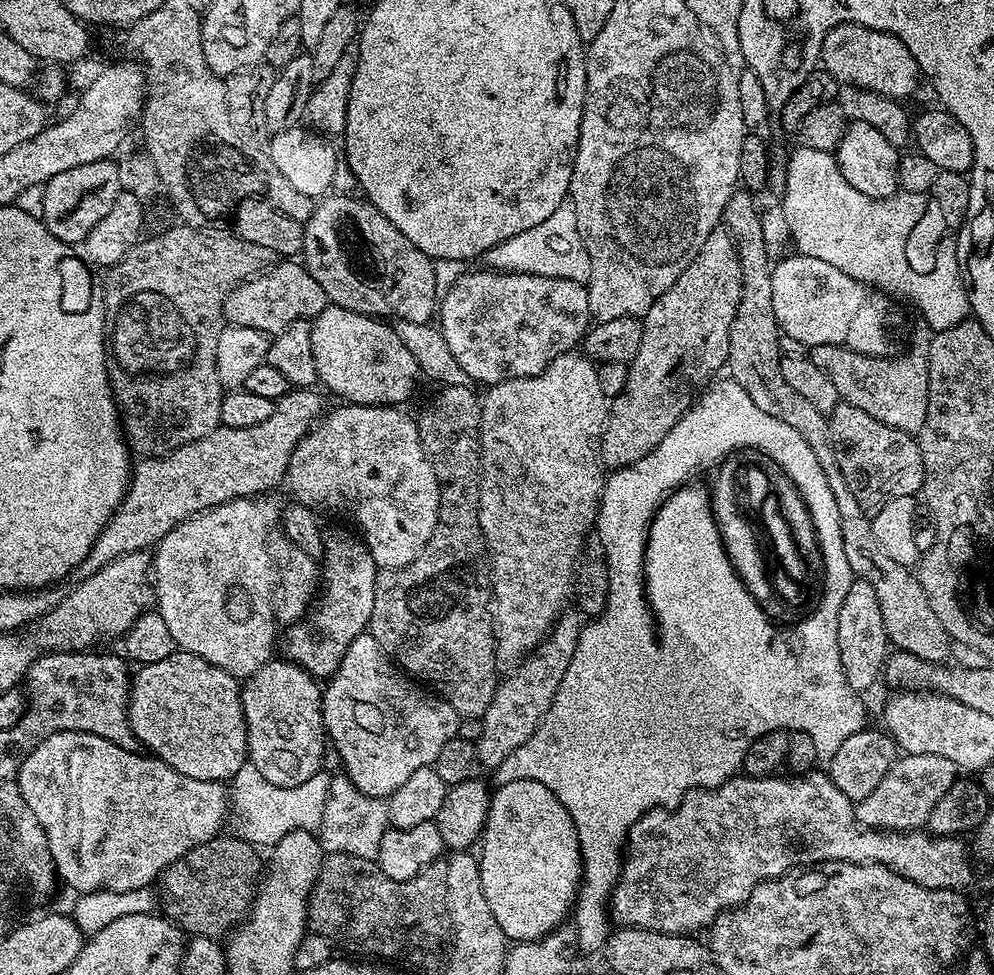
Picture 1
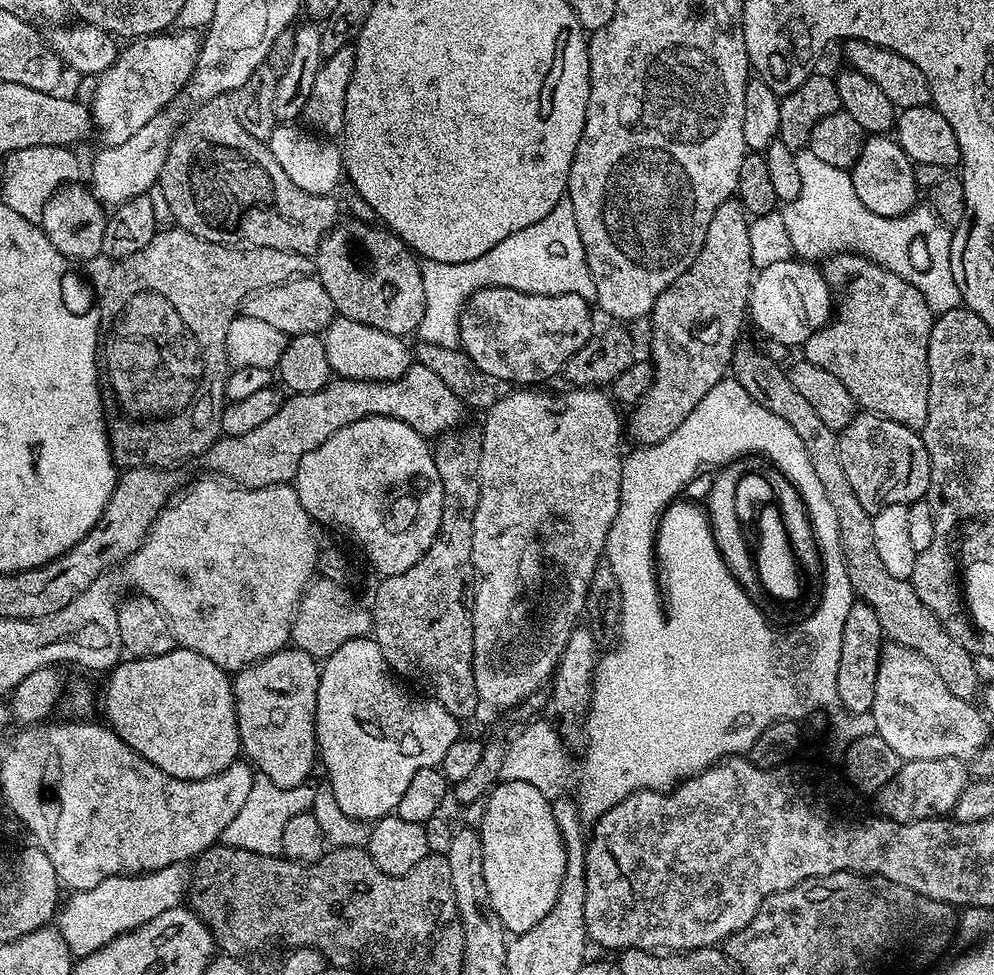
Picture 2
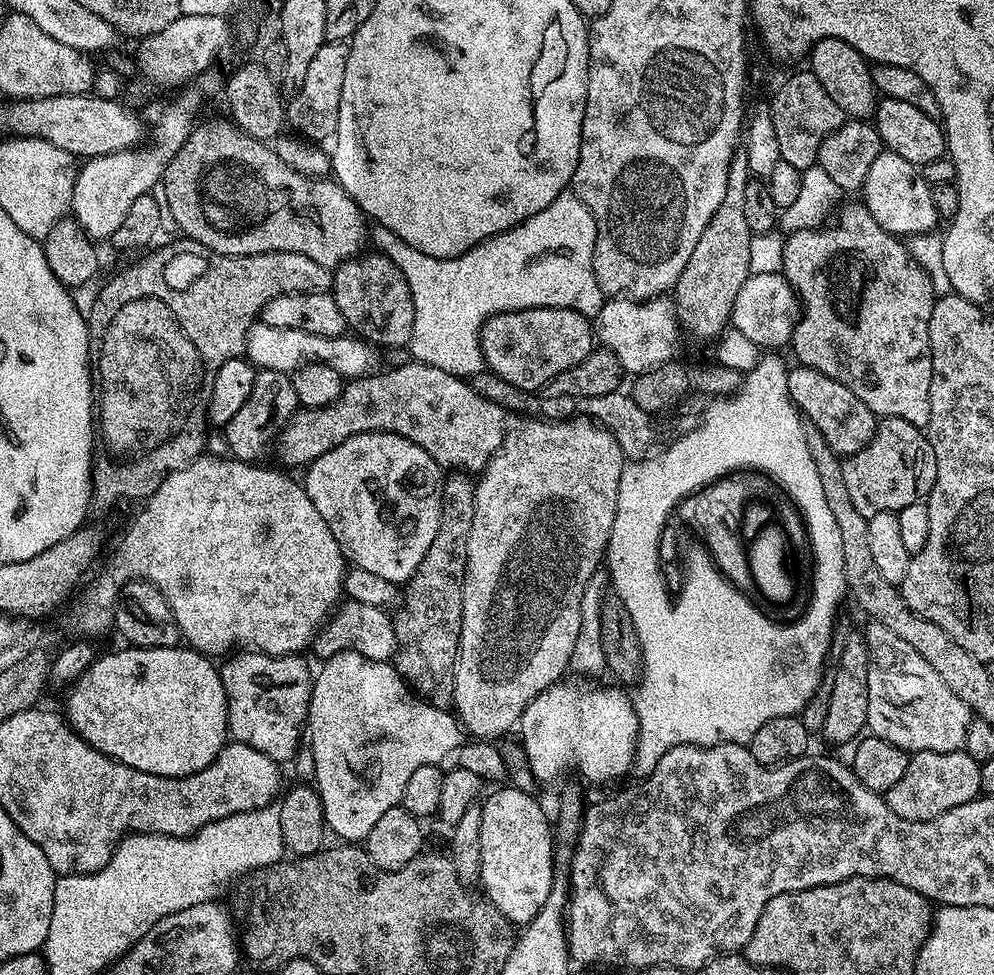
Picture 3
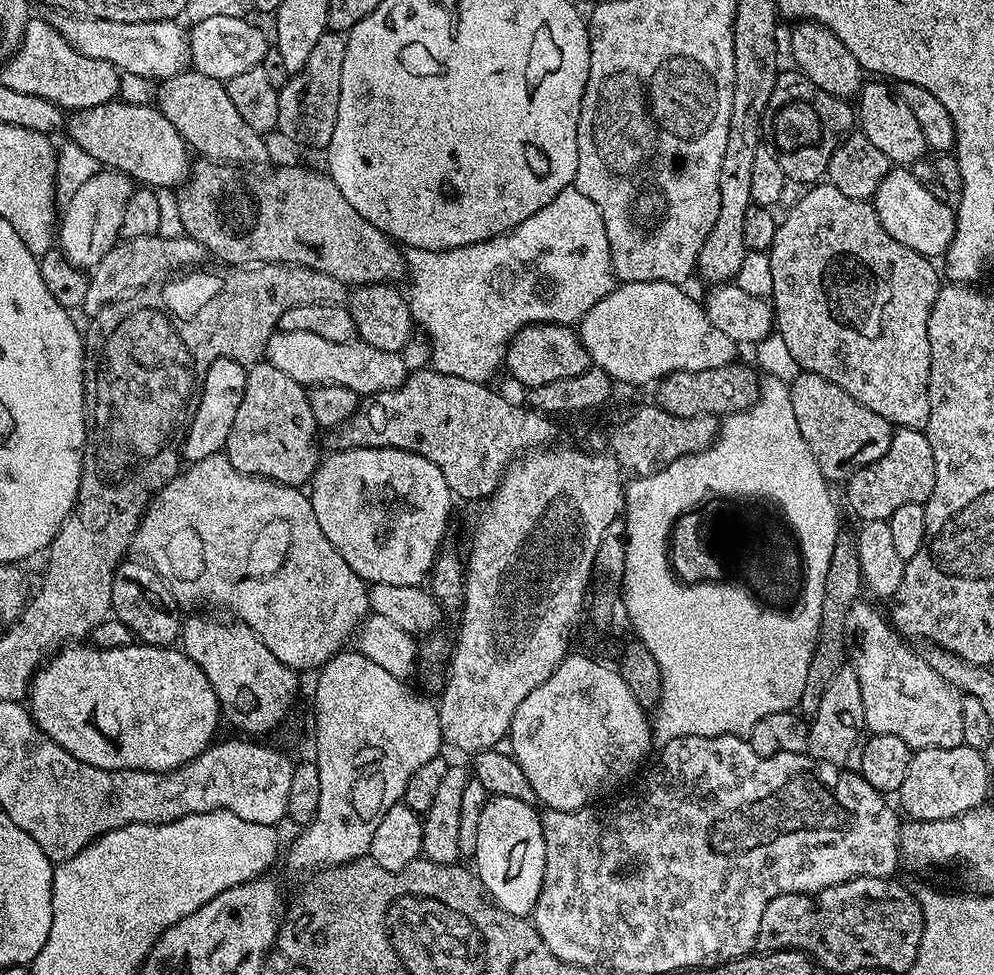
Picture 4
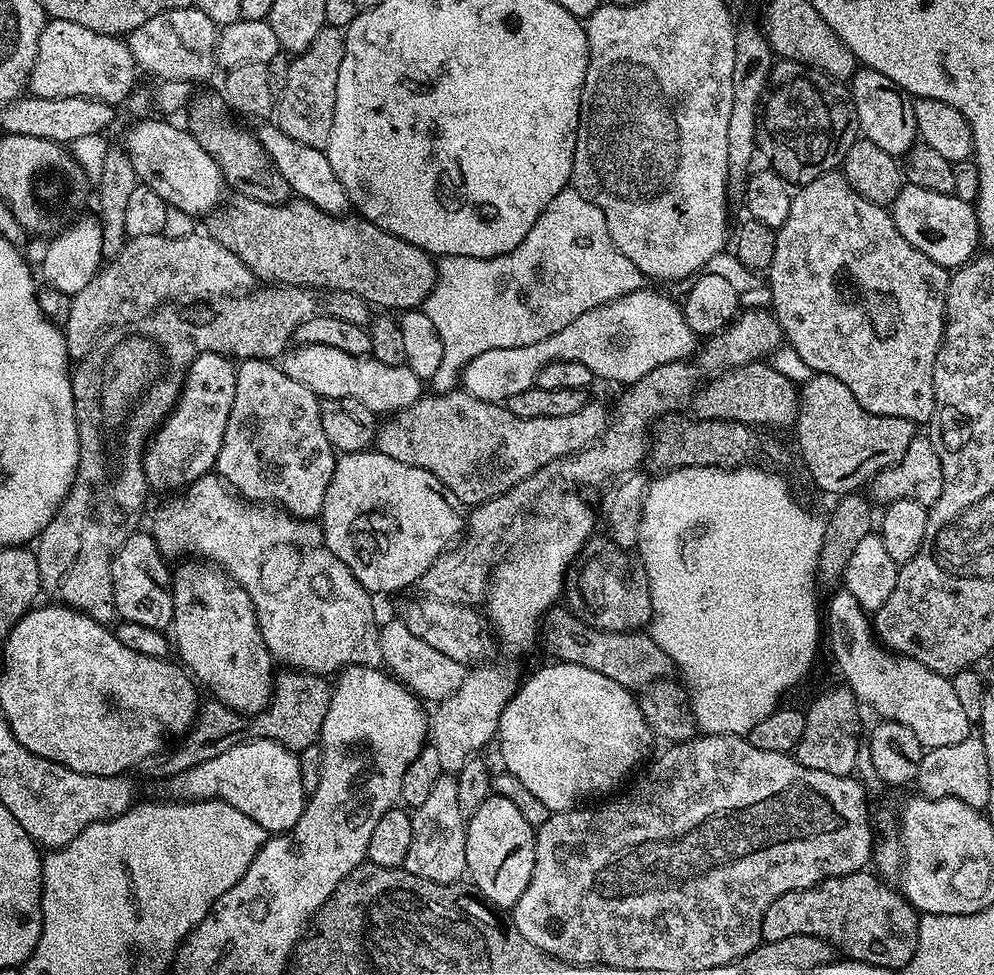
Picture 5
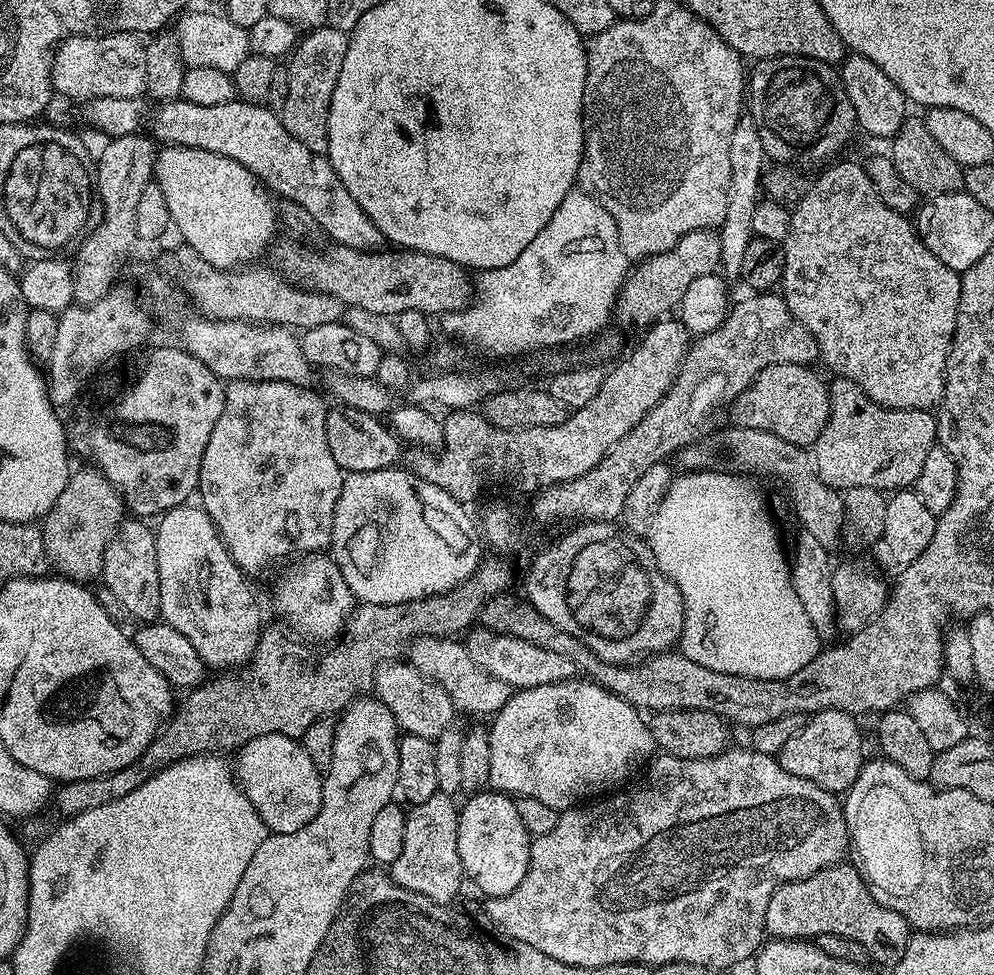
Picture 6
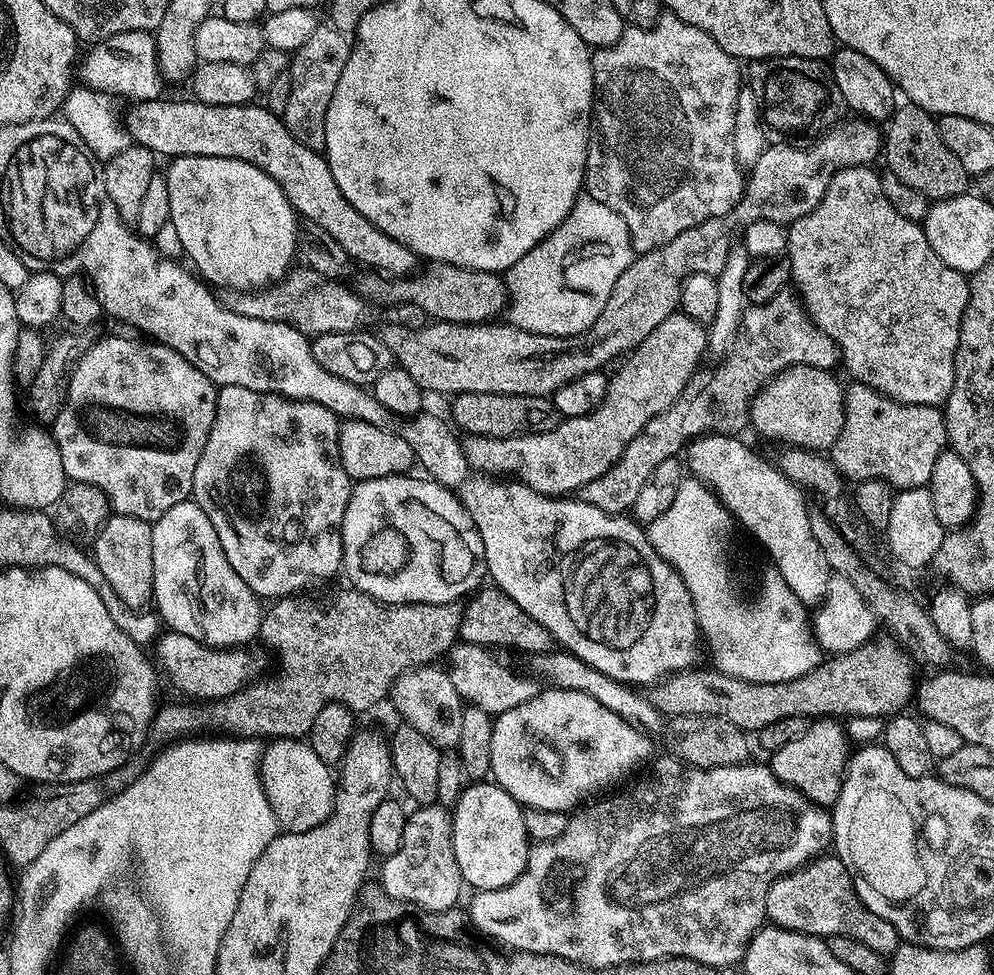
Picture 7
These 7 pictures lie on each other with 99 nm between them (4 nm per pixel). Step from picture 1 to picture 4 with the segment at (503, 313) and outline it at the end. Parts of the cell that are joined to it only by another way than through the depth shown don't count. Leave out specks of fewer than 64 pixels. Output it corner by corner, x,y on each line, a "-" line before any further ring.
527,324
518,329
508,341
503,353
502,364
508,372
524,384
525,389
546,386
546,382
558,382
562,378
574,378
590,366
588,351
580,341
579,331
566,324

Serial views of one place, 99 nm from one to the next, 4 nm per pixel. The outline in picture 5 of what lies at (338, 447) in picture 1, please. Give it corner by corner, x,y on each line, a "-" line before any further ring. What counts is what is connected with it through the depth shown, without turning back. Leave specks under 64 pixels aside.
365,450
346,452
337,459
330,486
326,486
318,523
324,530
324,541
330,551
346,562
366,591
379,594
400,592
420,581
428,567
461,535
466,520
462,512
460,516
460,511
461,505
445,492
442,482
438,482
430,470
406,466
406,462
386,458
381,452

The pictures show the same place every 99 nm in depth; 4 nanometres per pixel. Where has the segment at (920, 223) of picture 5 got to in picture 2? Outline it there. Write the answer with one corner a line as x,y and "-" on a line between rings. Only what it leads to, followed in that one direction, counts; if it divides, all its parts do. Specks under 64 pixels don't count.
869,135
850,169
854,194
858,194
858,202
862,202
866,210
883,216
901,216
911,211
918,204
916,199
918,189
913,167
912,161
891,135

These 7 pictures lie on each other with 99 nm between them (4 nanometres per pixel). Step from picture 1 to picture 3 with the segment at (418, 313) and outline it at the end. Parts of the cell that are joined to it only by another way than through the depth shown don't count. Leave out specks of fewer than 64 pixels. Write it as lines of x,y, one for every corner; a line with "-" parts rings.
375,250
369,253
369,256
361,254
345,260
335,269
330,289
332,297
338,302
338,310
342,310
342,318
346,318
348,328
359,339
381,349
403,349
414,330
414,302
410,286
402,270
398,270
390,258

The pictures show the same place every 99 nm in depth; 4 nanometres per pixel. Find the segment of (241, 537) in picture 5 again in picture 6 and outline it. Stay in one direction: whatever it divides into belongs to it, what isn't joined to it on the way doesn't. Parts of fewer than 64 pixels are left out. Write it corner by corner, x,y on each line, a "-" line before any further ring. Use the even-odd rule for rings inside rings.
308,554
300,562
293,572
286,573
277,582
272,600
276,603
277,610
284,615
283,623
293,633
301,632
296,634
312,642
335,641
343,633
348,617
354,611
354,597
350,586
346,586
346,578
342,578
342,570
331,555
-
403,659
386,660
376,668
374,692
388,707
396,720
397,729
409,736
421,736
435,741
448,728
453,727
454,705
450,694
410,662

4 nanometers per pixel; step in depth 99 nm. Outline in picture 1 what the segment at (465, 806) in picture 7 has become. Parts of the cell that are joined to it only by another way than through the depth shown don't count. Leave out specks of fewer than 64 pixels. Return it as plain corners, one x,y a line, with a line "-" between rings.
511,780
491,793
479,848
482,894
486,894
490,914
494,914
509,941
540,940
565,923
564,915
567,912
569,915
576,903
576,894
580,891
580,843
570,814
562,802
546,786
542,786
542,782

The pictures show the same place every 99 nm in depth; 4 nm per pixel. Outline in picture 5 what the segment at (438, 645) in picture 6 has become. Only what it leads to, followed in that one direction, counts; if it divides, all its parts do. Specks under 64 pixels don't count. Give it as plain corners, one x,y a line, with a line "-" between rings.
392,618
385,628
383,625
379,629
379,634
383,667
421,701
439,702
462,686
466,675
465,665
454,662
454,658
441,654
422,638
410,634
410,630
406,630
406,626
399,619

